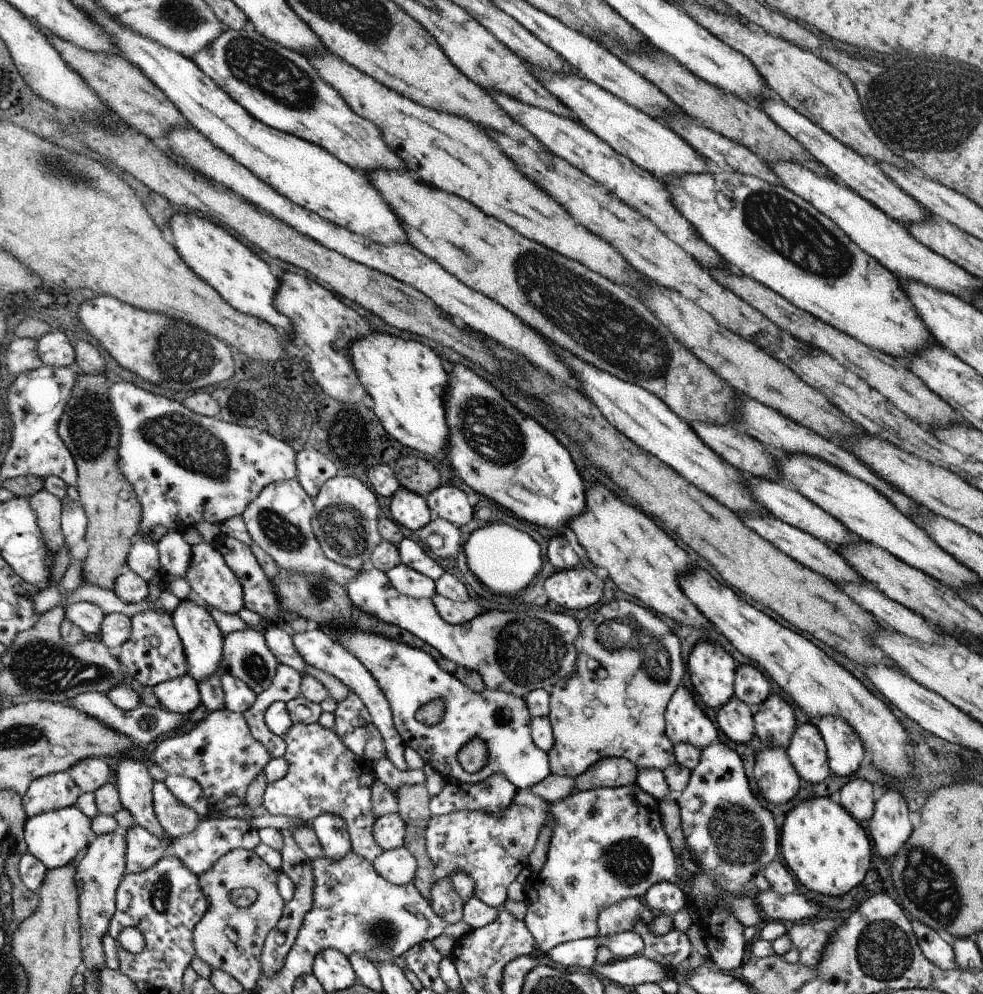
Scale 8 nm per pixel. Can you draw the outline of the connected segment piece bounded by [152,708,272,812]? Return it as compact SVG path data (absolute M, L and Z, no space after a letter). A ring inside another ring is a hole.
M224 709L211 712L203 721L166 735L152 750L154 762L170 775L184 775L200 784L211 811L245 804L248 786L266 770L272 756L264 744L252 736L243 713Z

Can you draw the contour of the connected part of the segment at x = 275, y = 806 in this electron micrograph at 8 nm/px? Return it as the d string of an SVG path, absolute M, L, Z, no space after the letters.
M318 722L292 724L290 730L282 738L286 743L283 757L288 762L288 772L278 782L272 782L266 786L264 802L262 802L263 810L271 815L298 818L309 824L320 814L336 814L336 816L344 818L344 822L346 822L352 852L356 852L358 856L363 856L371 862L376 860L383 850L379 844L376 844L374 835L374 824L377 818L374 818L374 812L372 812L372 791L370 791L372 784L377 780L373 768L374 762L366 756L352 752L352 749L340 740L335 731L324 728Z

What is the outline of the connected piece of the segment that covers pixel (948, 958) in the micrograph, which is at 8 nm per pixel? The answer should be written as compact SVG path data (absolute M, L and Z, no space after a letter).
M912 919L912 928L924 956L942 970L950 970L957 966L953 946L940 937L936 930L918 920Z

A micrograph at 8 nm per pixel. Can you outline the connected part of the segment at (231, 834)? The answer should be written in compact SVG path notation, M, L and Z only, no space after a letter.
M209 815L200 819L200 824L196 826L194 832L171 839L170 854L176 855L178 860L183 861L184 866L194 876L200 876L206 870L210 870L224 854L228 854L231 850L246 849L253 851L260 843L259 830L256 830L246 819L217 818Z

